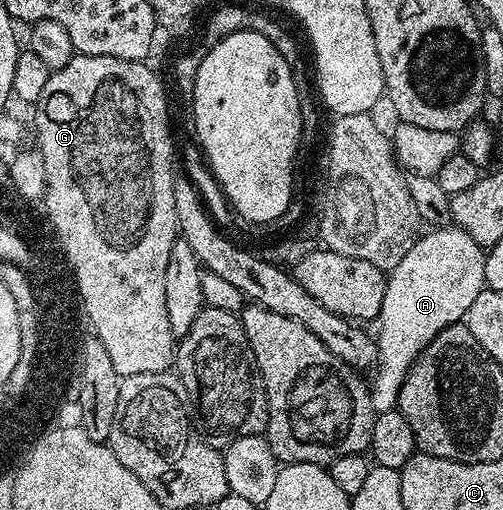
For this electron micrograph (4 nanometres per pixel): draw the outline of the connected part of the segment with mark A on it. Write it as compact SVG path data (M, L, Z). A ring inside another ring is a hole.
M448 224L428 229L405 252L401 264L386 275L384 300L377 317L379 331L373 334L379 356L373 367L375 379L369 382L371 407L376 414L396 409L399 389L409 368L433 336L466 319L473 300L485 289L484 255L484 247L474 242L470 229Z

